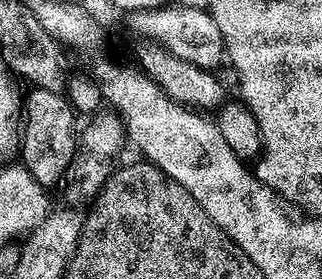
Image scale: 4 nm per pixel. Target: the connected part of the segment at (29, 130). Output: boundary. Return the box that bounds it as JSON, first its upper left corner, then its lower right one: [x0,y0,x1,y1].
[19,88,79,188]

